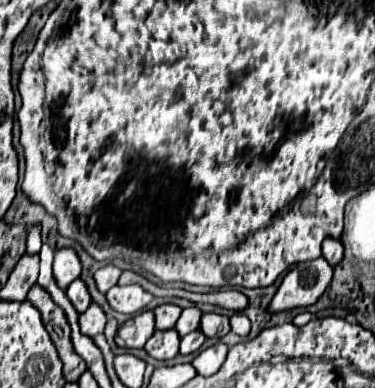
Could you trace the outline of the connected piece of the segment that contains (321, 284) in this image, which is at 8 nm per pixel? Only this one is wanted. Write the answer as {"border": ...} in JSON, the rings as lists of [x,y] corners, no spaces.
{"border":[[[323,257],[295,265],[283,279],[275,293],[269,311],[285,311],[295,307],[313,305],[327,289],[333,277],[333,267]]]}

